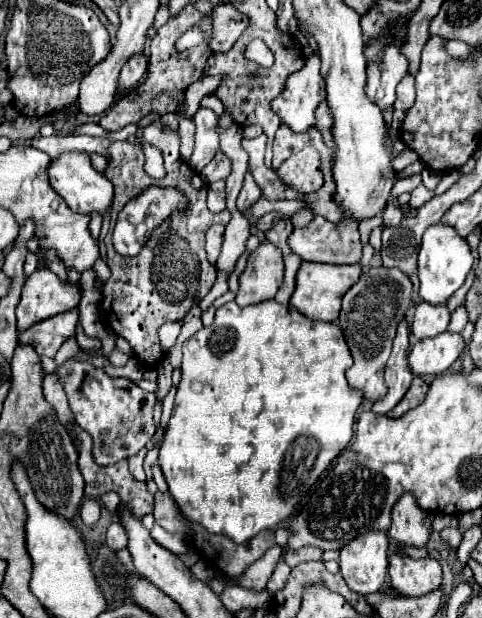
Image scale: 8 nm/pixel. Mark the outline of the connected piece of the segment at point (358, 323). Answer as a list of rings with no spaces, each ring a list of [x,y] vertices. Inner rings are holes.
[[[365,268],[353,288],[343,296],[343,308],[339,314],[339,326],[345,334],[347,346],[355,364],[347,370],[347,380],[351,386],[363,390],[365,400],[377,402],[385,396],[385,380],[383,370],[387,358],[391,354],[391,342],[395,338],[399,322],[407,316],[409,308],[415,304],[413,300],[413,282],[399,268]]]

